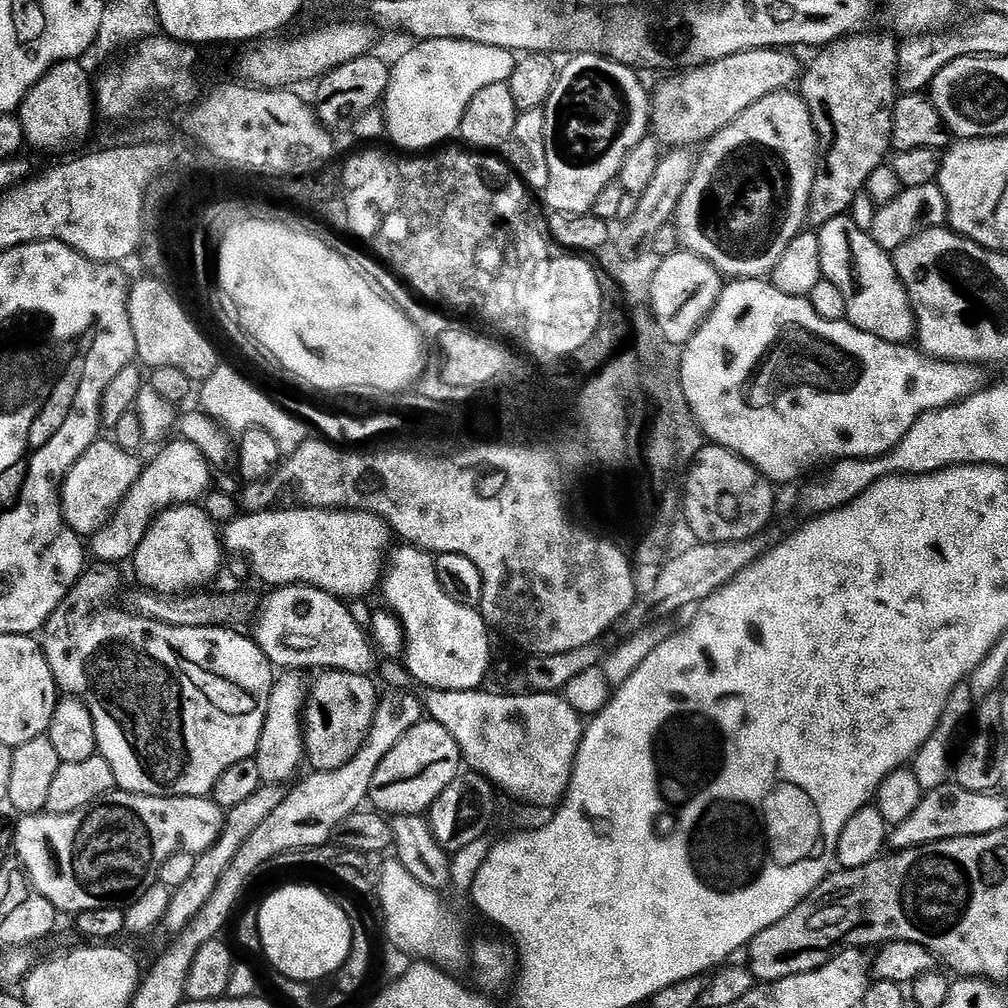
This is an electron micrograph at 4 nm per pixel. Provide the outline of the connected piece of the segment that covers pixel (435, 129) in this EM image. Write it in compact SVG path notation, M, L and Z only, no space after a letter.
M422 40L413 45L409 52L401 54L397 64L391 65L390 82L382 101L382 111L387 124L387 139L392 139L398 147L405 148L400 149L405 153L420 154L451 141L448 139L459 133L462 114L466 114L470 98L474 98L482 86L502 84L510 79L517 57L507 48L475 44L469 40Z

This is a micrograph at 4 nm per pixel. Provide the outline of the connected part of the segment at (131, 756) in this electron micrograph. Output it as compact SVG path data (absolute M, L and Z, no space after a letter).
M106 563L96 567L100 568L89 567L85 571L58 611L49 618L42 632L44 656L56 679L57 689L69 697L80 700L90 710L94 722L97 753L106 762L110 762L110 770L114 770L116 788L119 791L133 792L139 796L208 796L214 790L218 778L222 778L222 774L226 774L226 770L230 770L234 762L255 757L272 697L274 667L253 637L248 634L243 636L244 632L235 627L176 628L174 625L164 624L136 612L135 616L132 612L115 612L112 608L100 608L107 600L115 598L116 591L120 588L121 569Z

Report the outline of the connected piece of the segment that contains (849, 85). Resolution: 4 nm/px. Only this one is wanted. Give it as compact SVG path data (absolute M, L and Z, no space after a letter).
M868 35L846 36L819 49L798 84L822 145L822 159L808 203L807 223L816 230L834 218L848 216L854 200L867 189L870 174L890 156L892 113L898 99L894 75L898 48L895 43Z

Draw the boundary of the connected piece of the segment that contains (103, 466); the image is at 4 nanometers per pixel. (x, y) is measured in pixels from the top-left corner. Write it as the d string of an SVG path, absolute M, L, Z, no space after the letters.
M98 438L74 462L74 466L64 477L60 490L60 505L64 511L64 520L81 538L90 538L103 528L128 497L128 492L138 482L142 471L140 456L119 447L112 438Z

